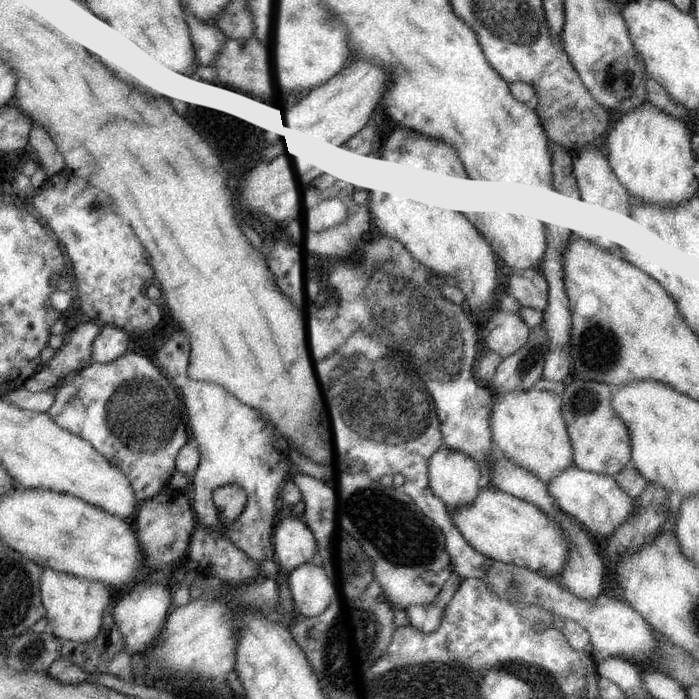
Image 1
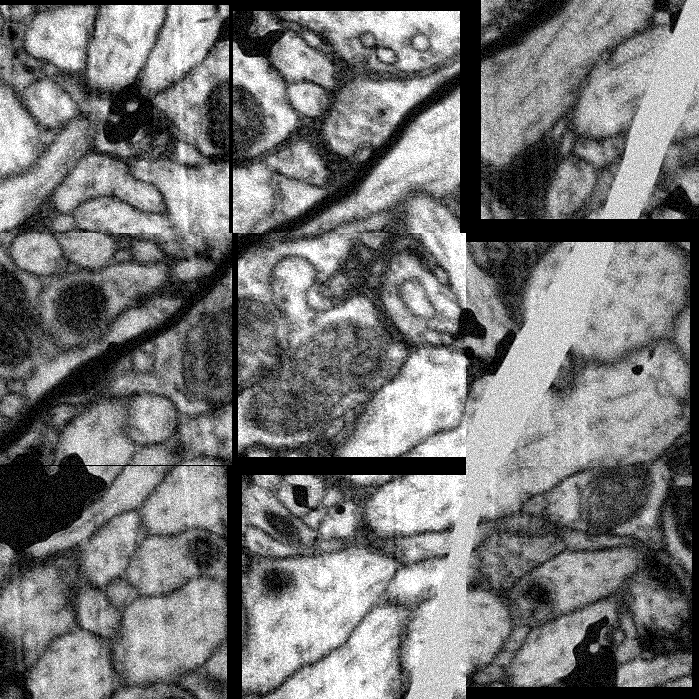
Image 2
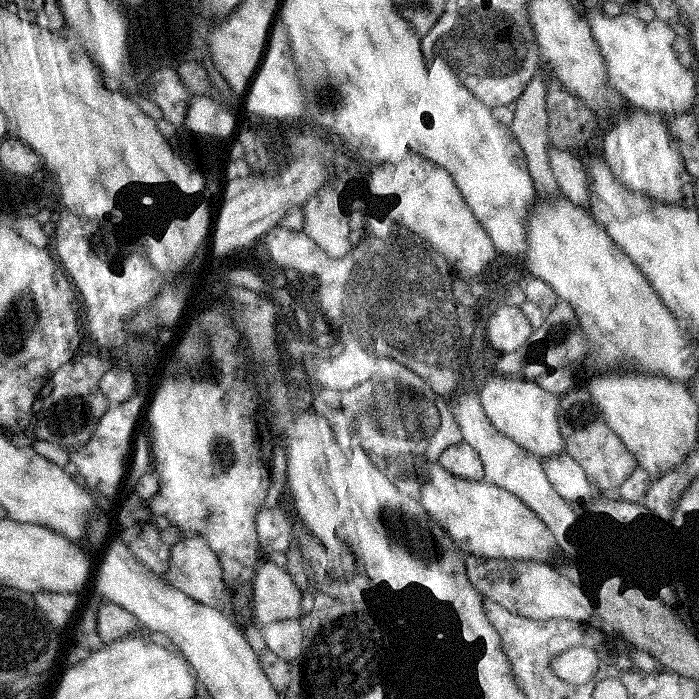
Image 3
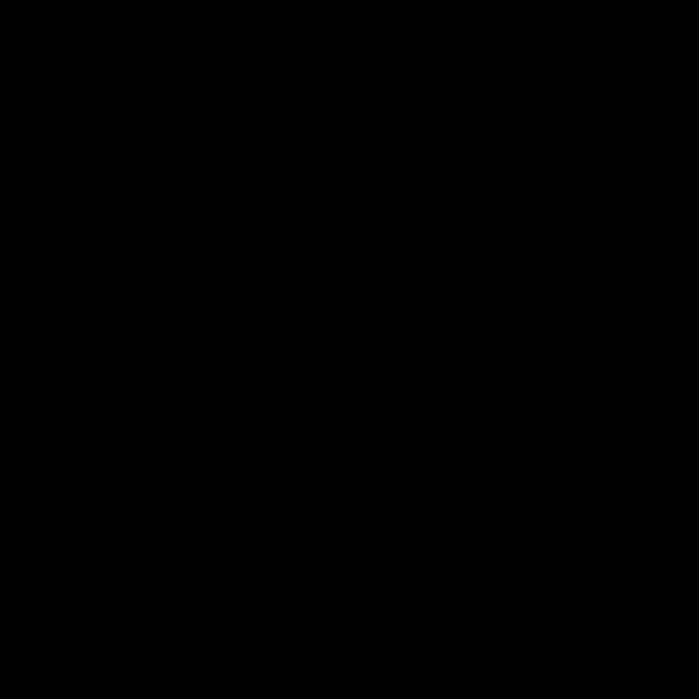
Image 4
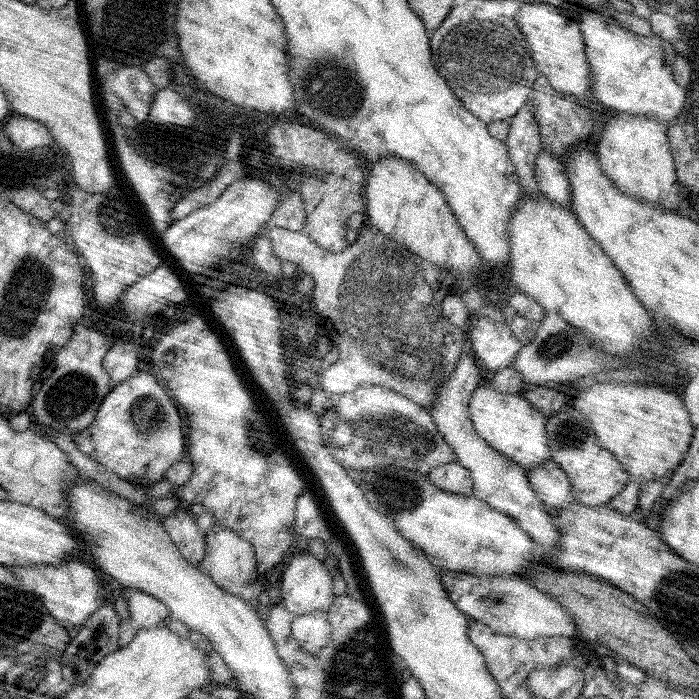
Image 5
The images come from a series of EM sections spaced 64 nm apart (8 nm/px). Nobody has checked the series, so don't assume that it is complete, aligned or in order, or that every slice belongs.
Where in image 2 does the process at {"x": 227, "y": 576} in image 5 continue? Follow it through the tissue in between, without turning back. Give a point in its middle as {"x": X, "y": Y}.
{"x": 95, "y": 175}

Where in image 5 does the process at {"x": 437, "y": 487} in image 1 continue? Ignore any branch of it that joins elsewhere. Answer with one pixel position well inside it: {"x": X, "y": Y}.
{"x": 451, "y": 477}

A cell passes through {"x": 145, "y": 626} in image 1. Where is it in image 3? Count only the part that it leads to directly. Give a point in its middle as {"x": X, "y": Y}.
{"x": 114, "y": 622}

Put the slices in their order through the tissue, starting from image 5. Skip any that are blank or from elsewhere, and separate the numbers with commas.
5, 3, 2, 1

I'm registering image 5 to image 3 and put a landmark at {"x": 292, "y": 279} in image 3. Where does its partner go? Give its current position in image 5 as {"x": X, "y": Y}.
{"x": 291, "y": 279}

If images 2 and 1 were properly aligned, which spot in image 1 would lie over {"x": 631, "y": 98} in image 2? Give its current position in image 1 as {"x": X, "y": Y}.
{"x": 143, "y": 1}

